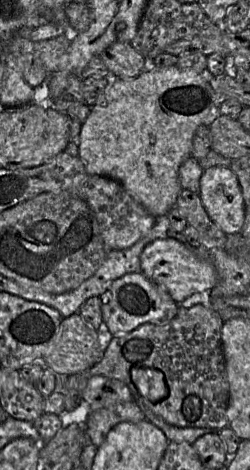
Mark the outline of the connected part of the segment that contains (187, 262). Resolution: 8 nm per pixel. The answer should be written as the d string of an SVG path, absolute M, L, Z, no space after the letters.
M174 238L157 239L148 244L140 255L140 265L141 273L165 288L179 304L194 294L207 294L217 283L217 274L211 262Z

